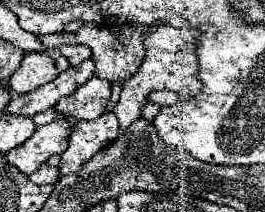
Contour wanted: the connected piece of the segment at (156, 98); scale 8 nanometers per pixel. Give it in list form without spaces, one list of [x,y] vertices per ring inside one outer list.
[[[169,90],[154,91],[148,96],[149,102],[159,103],[161,105],[170,105],[179,102],[179,95]]]

